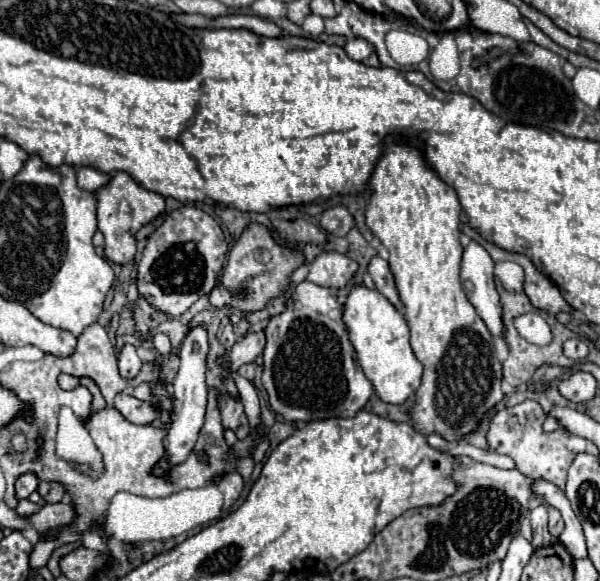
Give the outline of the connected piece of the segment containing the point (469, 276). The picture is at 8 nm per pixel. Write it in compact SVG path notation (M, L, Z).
M470 240L462 256L462 272L460 272L462 286L472 306L486 322L488 330L494 336L502 336L504 332L502 318L500 318L502 308L494 286L492 270L494 270L494 260L490 258L490 254L478 242Z

